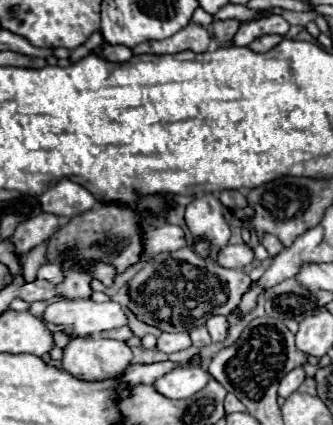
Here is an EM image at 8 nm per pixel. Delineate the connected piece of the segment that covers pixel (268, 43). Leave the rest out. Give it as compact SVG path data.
M266 34L266 36L256 38L256 40L250 44L250 48L252 48L254 52L268 52L268 50L274 48L280 40L282 40L282 36L278 36L278 34Z

